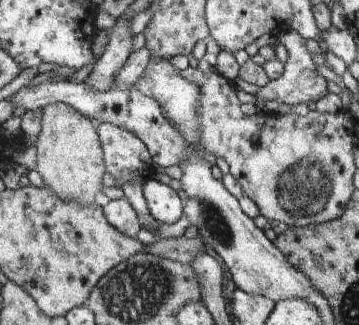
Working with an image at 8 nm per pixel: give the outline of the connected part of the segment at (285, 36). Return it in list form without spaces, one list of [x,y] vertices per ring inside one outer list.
[[[280,31],[276,34],[276,41],[285,45],[285,49],[289,52],[289,59],[284,64],[283,75],[279,79],[275,79],[275,81],[269,80],[265,87],[260,87],[256,99],[259,99],[259,101],[277,101],[293,107],[305,103],[312,108],[317,101],[323,99],[329,93],[327,89],[328,77],[321,77],[315,71],[316,65],[311,60],[307,47],[305,47],[306,39],[299,35],[297,31]]]

